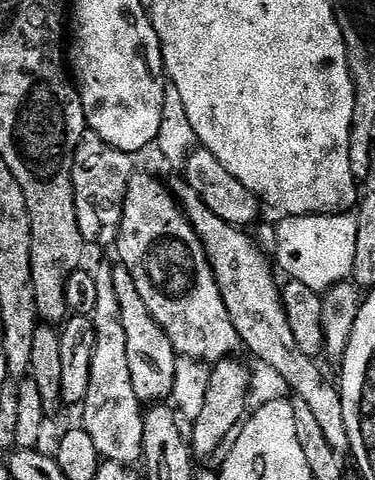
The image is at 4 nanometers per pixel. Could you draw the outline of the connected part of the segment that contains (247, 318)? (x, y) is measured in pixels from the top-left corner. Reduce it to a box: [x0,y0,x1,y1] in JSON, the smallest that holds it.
[174,184,350,456]

